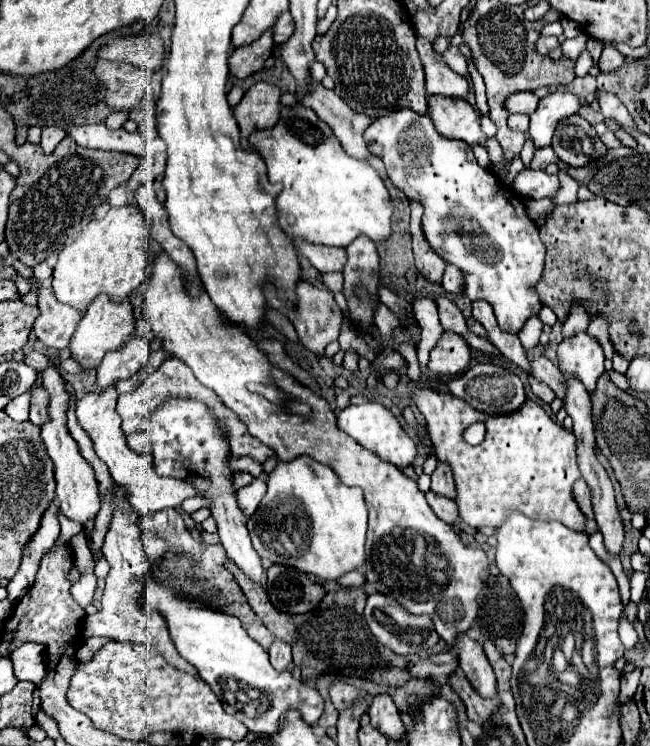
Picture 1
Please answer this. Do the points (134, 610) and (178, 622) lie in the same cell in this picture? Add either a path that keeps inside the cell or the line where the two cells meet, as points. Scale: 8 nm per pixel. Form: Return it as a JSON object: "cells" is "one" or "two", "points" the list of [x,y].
{"cells":"two","points":[[148,574],[143,604],[146,609],[157,611],[164,615],[168,624],[170,639],[173,641],[177,652],[187,661]]}

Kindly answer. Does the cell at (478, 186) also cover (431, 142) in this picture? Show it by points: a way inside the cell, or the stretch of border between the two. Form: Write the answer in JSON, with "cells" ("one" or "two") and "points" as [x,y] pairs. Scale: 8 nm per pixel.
{"cells":"one","points":[[468,178]]}

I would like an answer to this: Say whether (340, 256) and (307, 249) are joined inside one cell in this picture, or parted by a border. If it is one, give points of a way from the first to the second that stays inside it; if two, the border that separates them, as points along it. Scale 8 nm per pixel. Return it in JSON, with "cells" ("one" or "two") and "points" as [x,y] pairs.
{"cells":"one","points":[[323,259]]}

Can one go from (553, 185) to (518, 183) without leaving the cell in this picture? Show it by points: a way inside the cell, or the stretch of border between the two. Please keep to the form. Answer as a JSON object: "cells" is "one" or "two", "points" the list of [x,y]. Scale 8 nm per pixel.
{"cells":"one","points":[[545,179]]}

